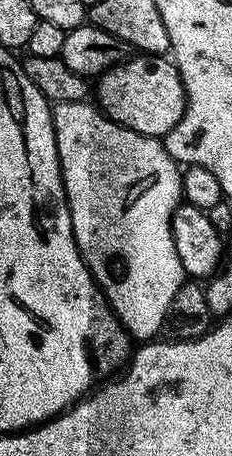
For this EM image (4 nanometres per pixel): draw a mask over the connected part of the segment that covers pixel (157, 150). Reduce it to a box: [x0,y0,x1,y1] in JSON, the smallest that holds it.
[53,100,187,338]

